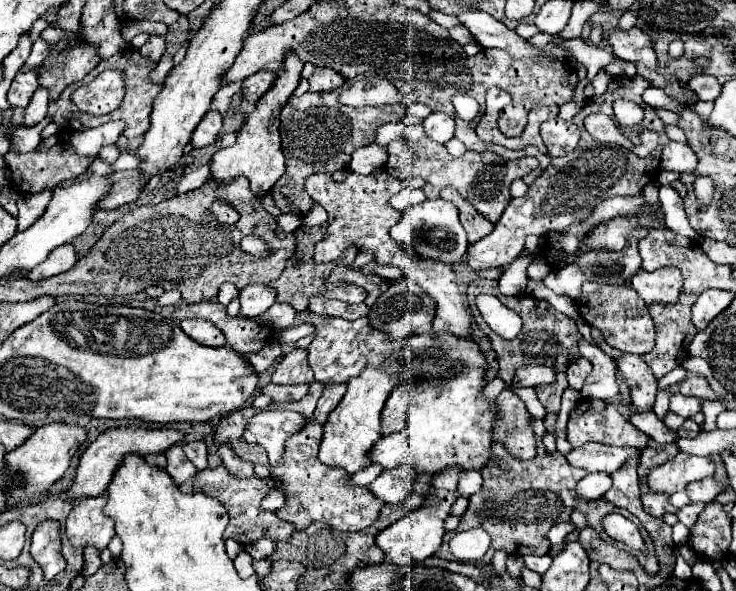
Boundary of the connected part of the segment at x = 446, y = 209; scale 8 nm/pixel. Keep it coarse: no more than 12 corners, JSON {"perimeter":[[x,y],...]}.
{"perimeter":[[448,200],[410,206],[392,228],[422,258],[462,262],[468,238]]}

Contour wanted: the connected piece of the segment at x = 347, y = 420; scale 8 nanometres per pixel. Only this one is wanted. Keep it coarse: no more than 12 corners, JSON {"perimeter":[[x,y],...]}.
{"perimeter":[[388,360],[350,378],[324,424],[318,460],[354,474],[382,436],[380,412],[402,382]]}

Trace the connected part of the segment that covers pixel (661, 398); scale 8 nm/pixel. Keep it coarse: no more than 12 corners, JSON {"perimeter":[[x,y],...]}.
{"perimeter":[[658,392],[654,412],[664,418],[668,412],[668,398],[672,392]]}

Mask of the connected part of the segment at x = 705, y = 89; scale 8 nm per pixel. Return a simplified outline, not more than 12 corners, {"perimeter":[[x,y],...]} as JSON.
{"perimeter":[[698,74],[688,88],[700,100],[716,100],[720,82],[714,76]]}

